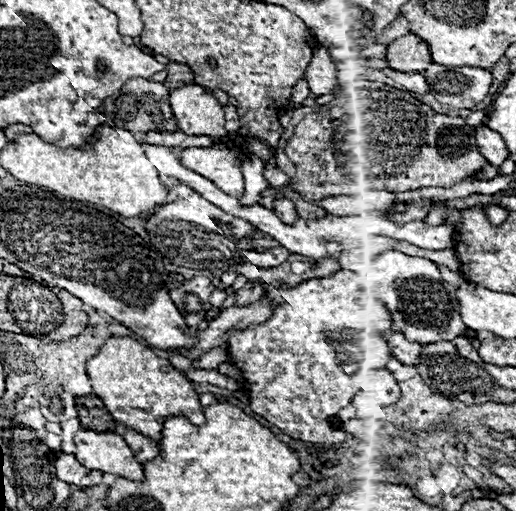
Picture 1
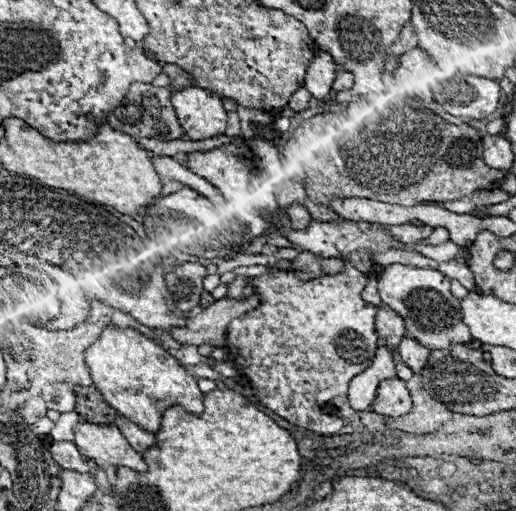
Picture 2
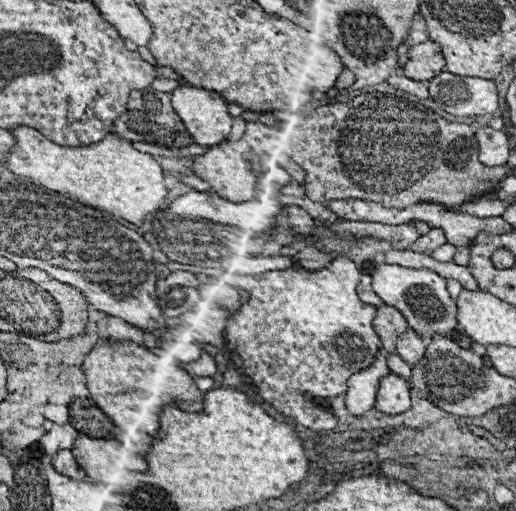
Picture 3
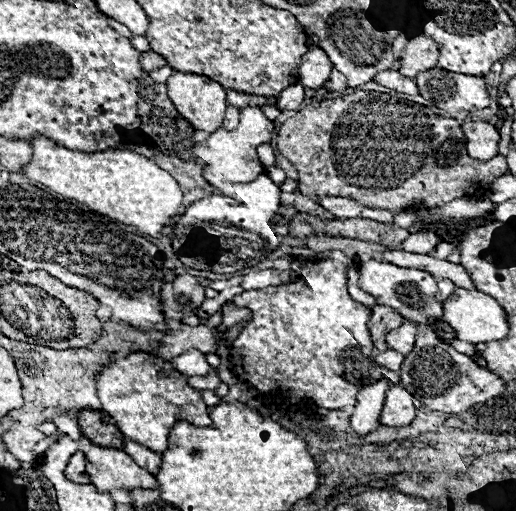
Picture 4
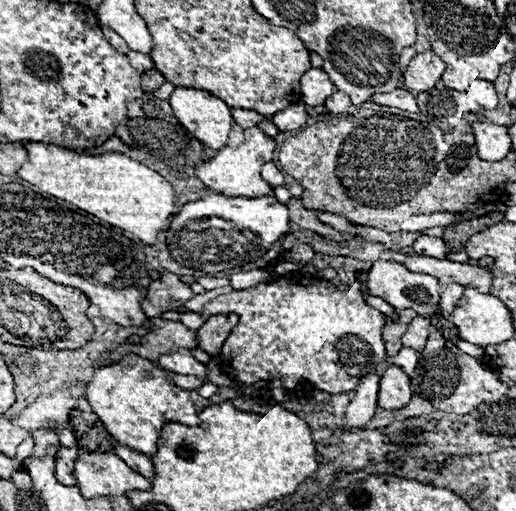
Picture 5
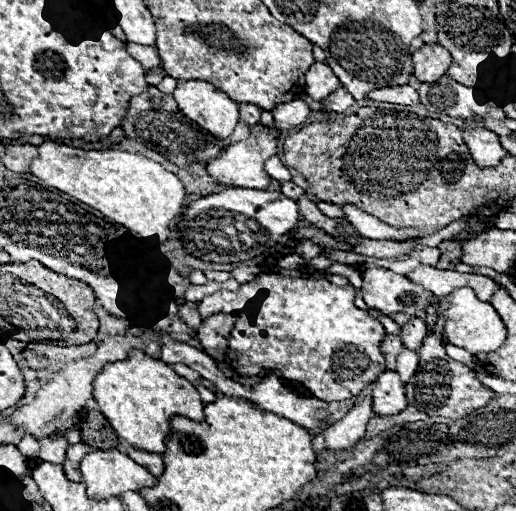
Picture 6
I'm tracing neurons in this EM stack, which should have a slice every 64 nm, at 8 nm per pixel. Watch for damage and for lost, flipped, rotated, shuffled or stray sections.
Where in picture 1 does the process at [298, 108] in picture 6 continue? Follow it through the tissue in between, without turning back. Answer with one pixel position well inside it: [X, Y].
[300, 93]

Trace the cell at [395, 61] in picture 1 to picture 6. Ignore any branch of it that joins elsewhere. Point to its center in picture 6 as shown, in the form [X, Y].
[430, 62]

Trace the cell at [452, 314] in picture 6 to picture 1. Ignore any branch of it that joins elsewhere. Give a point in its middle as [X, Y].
[505, 314]

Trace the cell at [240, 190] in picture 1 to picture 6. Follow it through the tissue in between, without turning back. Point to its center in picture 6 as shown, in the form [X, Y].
[242, 165]

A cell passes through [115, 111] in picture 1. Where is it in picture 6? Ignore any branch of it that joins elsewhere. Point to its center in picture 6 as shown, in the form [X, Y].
[154, 119]

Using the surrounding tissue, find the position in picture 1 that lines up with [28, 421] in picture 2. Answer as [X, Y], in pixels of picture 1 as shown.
[30, 435]

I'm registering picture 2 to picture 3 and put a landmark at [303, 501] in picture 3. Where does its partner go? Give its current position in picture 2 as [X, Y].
[305, 503]

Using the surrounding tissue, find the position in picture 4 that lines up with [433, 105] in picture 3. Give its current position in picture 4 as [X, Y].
[424, 100]

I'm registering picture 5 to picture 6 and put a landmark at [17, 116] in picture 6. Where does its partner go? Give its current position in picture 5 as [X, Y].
[13, 123]

